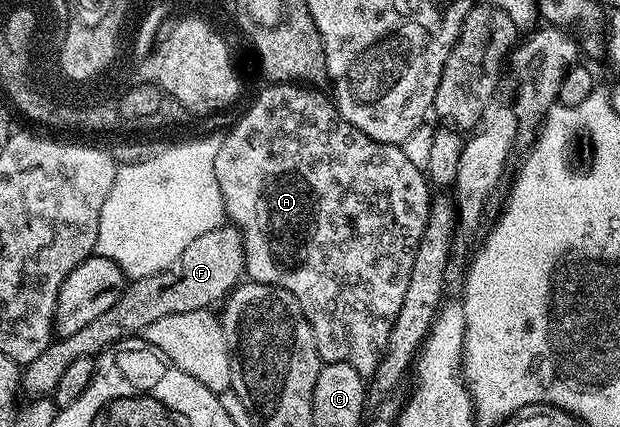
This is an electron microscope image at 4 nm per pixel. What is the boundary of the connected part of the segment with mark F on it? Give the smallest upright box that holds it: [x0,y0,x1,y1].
[20,222,244,398]

